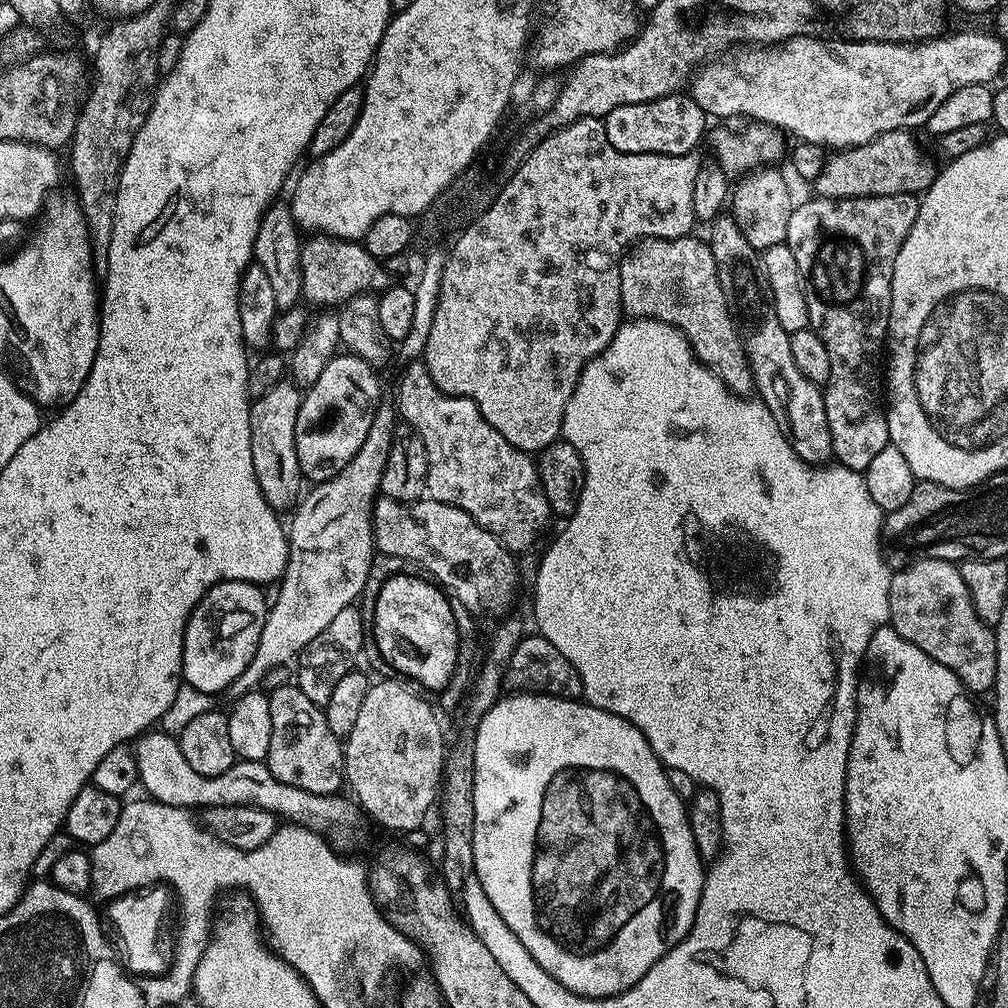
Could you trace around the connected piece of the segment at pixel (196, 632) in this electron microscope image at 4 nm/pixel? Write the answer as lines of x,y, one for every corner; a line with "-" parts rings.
223,580
200,599
184,627
182,680
187,687
209,694
223,693
250,666
270,607
260,592
263,591
250,582

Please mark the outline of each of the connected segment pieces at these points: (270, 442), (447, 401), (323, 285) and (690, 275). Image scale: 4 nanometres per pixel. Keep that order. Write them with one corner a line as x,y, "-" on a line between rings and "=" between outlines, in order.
285,378
266,394
255,397
250,404
250,454
254,458
254,474
270,507
295,509
301,499
302,477
296,449
296,423
302,392
291,379
=
422,362
409,363
406,368
396,384
394,407
399,419
409,429
419,433
424,441
428,455
427,495
470,514
474,522
497,536
509,552
521,554
526,551
539,538
540,531
547,526
550,517
537,461
521,448
506,442
506,438
502,438
502,434
498,434
498,430
494,430
494,426
482,418
475,402
464,396
449,396
443,392
430,378
428,368
=
312,234
300,245
303,299
312,304
340,306
344,301
361,294
379,294
394,284
391,274
384,268
387,267
375,260
360,242
=
689,234
673,240
641,240
625,255
620,264
620,306
628,318
661,320
674,326
690,342
692,352
717,378
737,396
747,397
753,391
752,367
748,365
748,355
744,352
744,337
735,316
728,308
726,294
722,294
722,282
718,276
718,266
714,254
707,243
695,240

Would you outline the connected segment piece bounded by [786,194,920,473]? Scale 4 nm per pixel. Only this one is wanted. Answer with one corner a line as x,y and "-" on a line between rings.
913,194
845,200
816,196
811,199
793,207
790,226
786,230
786,243
790,254
794,254
794,262
798,262
800,277
804,279
808,323
818,338
826,342
826,350
830,353
830,378
822,391
833,457
839,467
864,473
870,462
874,462
875,456
890,443
882,372
876,369
876,360
872,356
878,355
880,347
883,349
886,344
888,315
892,305
894,258
908,237
910,226
914,226
914,218
918,218
920,200

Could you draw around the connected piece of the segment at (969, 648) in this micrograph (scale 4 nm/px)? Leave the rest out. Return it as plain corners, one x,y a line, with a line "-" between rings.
914,560
907,568
891,573
892,581
888,591
888,619
890,626
906,642
918,646
934,662
942,662
959,678
969,693
987,693
994,682
996,670
996,633
974,610
970,590
962,582
959,567
950,560

